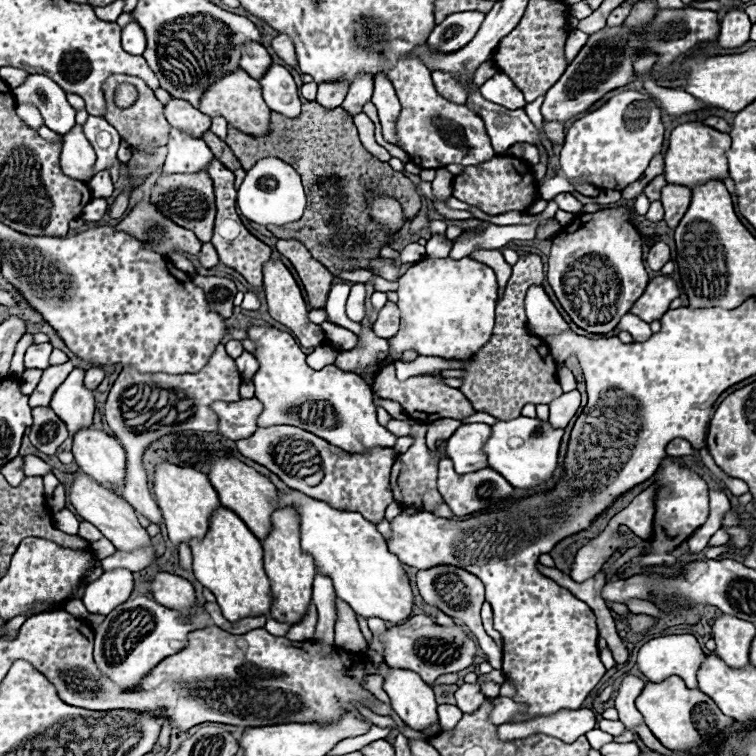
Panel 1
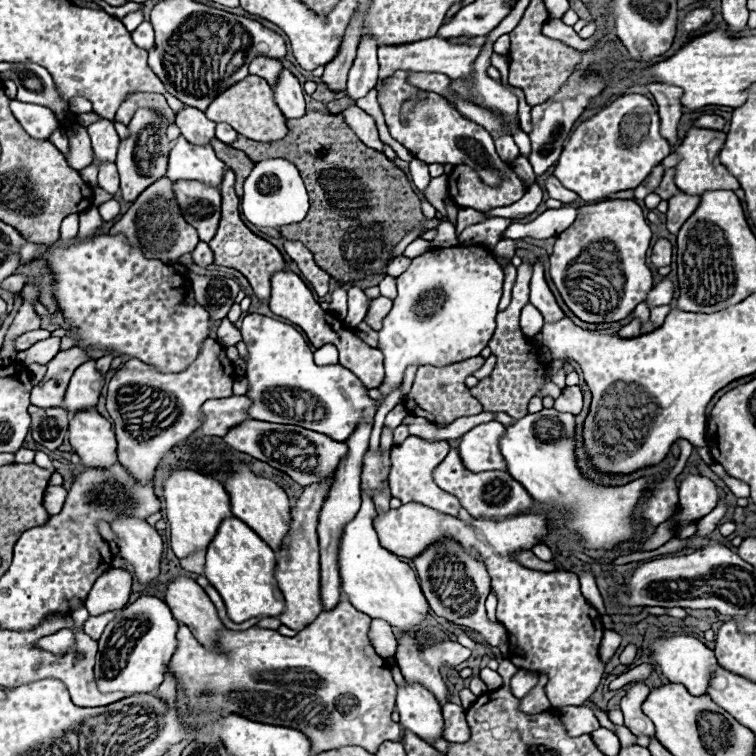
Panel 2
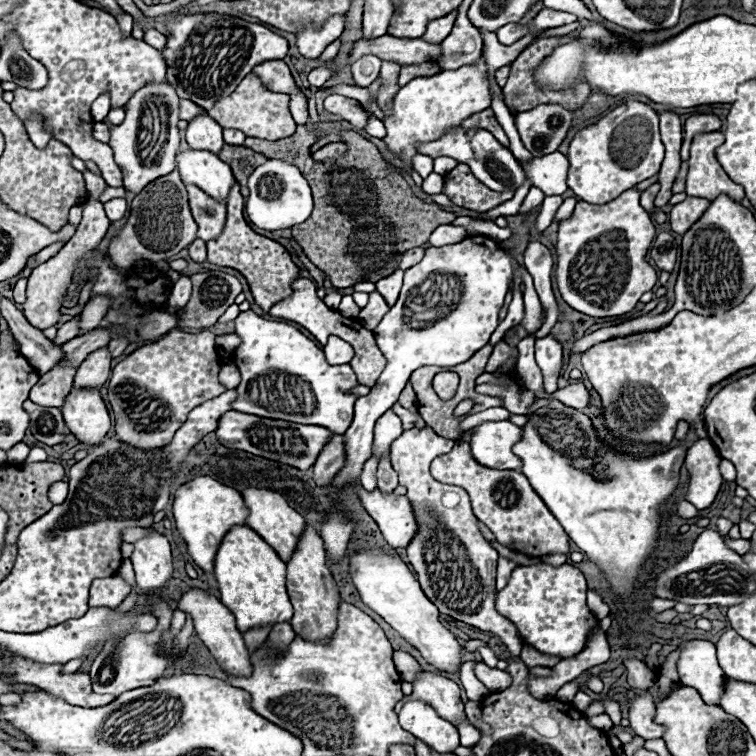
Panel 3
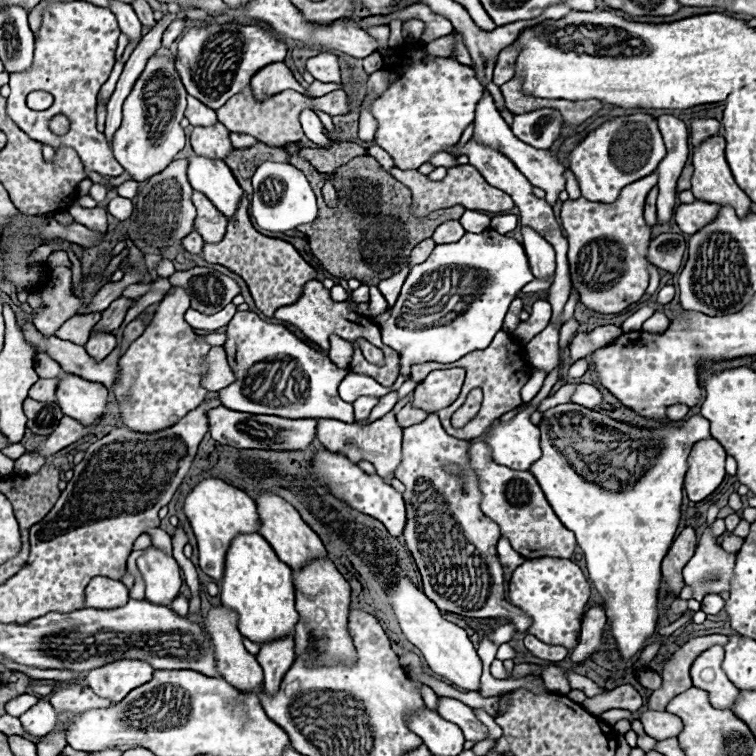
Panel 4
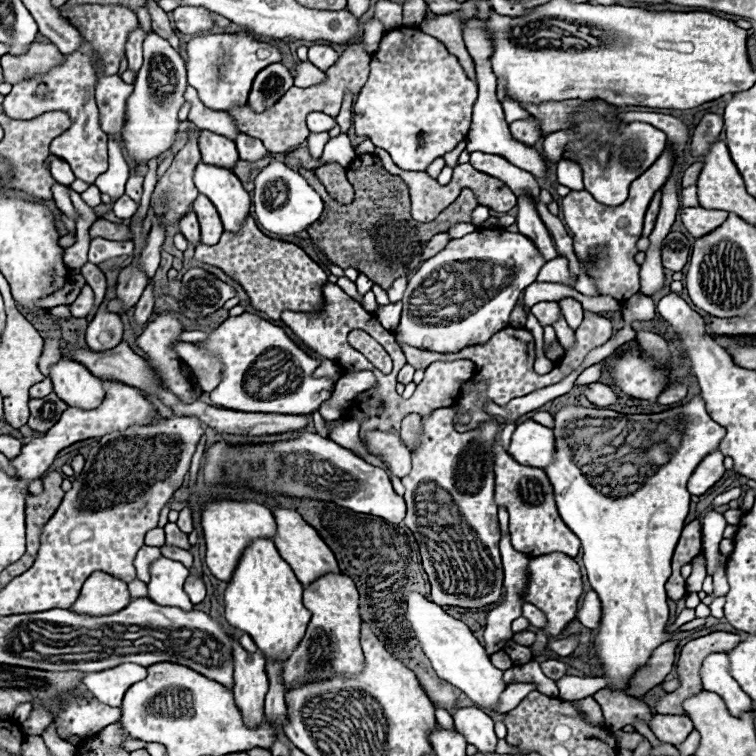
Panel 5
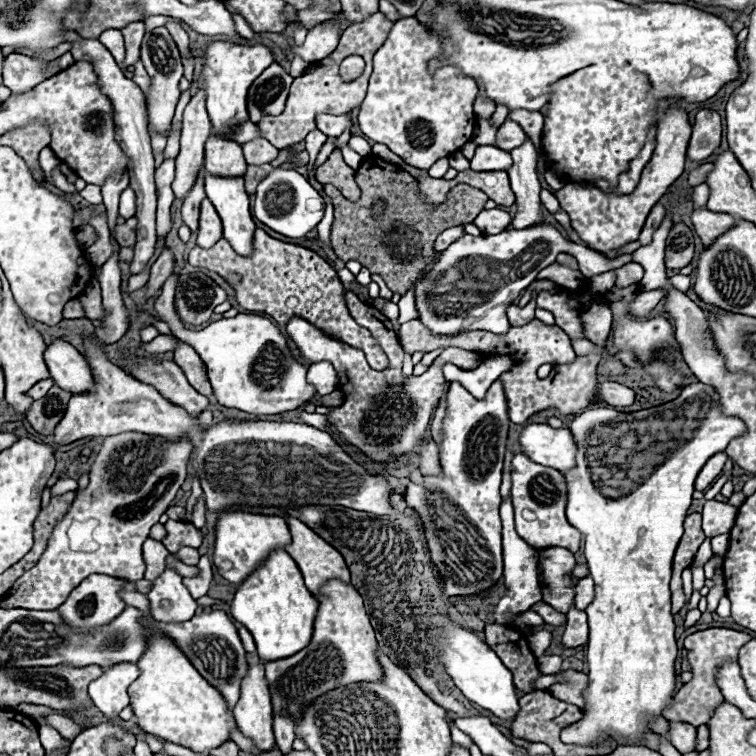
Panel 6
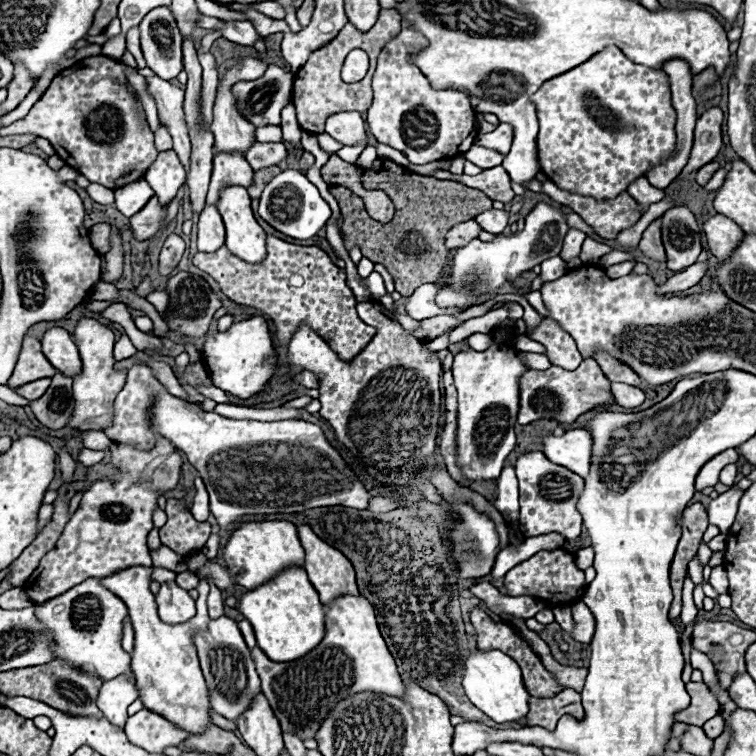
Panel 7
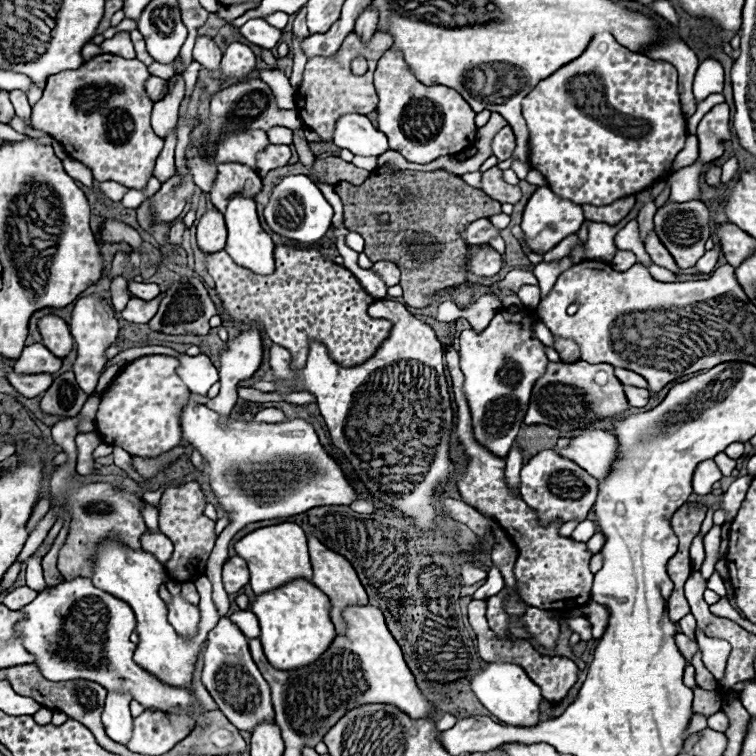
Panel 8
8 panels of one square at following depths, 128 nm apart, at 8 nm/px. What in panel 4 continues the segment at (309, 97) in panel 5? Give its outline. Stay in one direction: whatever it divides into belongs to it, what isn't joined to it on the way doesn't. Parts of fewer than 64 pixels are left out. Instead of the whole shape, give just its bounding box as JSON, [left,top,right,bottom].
[216,86,350,148]

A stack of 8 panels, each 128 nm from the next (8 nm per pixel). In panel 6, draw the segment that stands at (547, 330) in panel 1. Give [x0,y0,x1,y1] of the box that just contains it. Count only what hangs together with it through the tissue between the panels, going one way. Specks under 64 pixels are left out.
[508,140,544,229]

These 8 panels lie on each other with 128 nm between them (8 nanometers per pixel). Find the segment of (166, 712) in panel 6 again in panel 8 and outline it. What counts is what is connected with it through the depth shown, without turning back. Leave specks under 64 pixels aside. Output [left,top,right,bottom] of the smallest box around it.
[92,540,220,690]

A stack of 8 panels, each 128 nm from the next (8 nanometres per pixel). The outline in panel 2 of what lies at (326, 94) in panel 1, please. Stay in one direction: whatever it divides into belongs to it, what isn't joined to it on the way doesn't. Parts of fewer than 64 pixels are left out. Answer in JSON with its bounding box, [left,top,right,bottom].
[322,8,364,92]

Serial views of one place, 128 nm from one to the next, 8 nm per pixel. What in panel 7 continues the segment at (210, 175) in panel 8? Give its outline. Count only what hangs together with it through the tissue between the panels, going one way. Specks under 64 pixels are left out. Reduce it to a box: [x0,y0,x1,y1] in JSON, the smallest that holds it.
[146,76,190,168]

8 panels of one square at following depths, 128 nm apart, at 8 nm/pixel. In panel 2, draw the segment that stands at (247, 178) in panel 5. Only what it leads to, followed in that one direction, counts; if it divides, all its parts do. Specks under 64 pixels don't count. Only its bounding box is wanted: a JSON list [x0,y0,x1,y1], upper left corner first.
[210,138,254,196]

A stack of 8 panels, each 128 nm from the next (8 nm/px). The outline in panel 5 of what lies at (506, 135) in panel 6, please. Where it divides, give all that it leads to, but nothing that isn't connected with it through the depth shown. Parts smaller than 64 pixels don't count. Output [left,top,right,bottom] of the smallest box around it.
[510,118,542,146]

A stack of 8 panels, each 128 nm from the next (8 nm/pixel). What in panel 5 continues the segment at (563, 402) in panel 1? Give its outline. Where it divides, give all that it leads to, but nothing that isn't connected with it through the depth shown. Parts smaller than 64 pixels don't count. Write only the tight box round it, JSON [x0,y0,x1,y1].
[582,382,618,408]

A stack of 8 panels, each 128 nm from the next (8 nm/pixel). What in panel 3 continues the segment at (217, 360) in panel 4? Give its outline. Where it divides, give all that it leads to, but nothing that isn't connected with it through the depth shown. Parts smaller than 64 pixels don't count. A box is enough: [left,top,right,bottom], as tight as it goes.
[220,364,240,388]

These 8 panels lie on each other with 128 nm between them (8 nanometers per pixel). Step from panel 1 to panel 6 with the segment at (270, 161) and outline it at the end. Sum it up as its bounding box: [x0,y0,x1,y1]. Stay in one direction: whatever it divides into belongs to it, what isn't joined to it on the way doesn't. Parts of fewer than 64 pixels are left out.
[254,168,324,238]

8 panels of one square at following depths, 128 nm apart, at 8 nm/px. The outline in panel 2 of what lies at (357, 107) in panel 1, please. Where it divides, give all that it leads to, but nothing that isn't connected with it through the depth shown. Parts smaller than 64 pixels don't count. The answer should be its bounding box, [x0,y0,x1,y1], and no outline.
[346,36,378,102]

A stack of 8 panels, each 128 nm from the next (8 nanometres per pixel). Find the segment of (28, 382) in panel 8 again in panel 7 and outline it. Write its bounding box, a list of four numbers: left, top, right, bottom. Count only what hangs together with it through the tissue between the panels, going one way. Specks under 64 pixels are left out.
[16,378,50,400]

